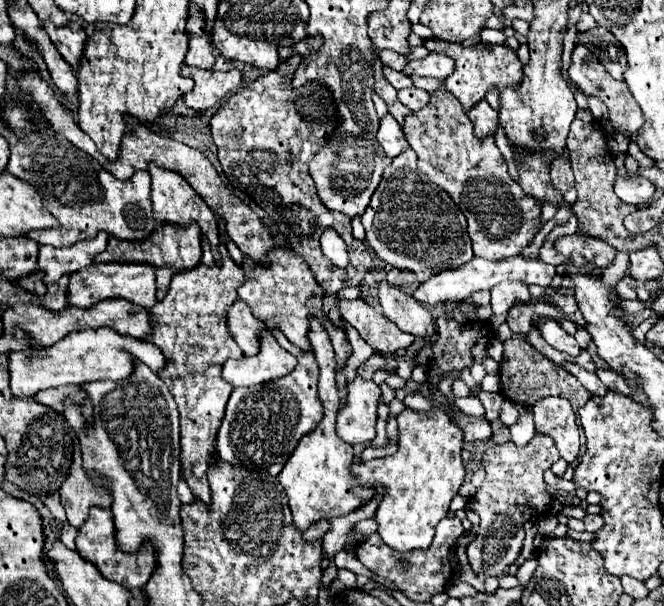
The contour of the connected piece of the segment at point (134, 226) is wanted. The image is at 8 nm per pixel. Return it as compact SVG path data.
M33 130L27 140L11 148L7 170L21 180L29 180L39 190L45 208L59 220L59 228L33 230L27 238L49 246L71 246L79 240L95 238L101 230L121 240L143 240L153 232L157 222L151 212L149 172L137 170L129 180L117 180L95 158L61 136Z

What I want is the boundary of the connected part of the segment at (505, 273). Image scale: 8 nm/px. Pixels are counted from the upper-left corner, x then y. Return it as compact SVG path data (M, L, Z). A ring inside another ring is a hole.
M513 256L509 260L485 260L485 258L473 258L471 262L455 268L455 270L443 270L437 276L429 278L427 282L423 282L413 298L419 302L427 302L427 304L437 304L437 302L445 302L445 300L463 300L469 294L477 292L477 290L491 290L495 284L503 282L503 280L521 280L525 284L539 284L539 286L551 286L551 276L556 274L555 266L545 264L543 260L535 260L535 258L527 258L527 256Z

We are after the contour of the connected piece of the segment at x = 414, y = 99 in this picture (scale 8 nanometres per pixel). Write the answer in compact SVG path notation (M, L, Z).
M415 86L399 90L399 100L401 100L405 106L409 106L413 112L421 110L423 106L427 106L427 104L429 104L429 96L431 96L429 92L419 90L419 88L415 88Z

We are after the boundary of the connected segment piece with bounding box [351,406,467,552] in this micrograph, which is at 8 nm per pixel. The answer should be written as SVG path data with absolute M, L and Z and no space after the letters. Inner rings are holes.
M443 406L427 412L405 408L399 416L399 450L393 456L377 458L369 462L355 462L353 476L363 486L381 482L385 486L383 500L377 508L379 536L393 550L409 552L413 548L429 548L435 526L445 518L451 500L457 496L459 486L465 480L465 466L461 462L463 432Z

